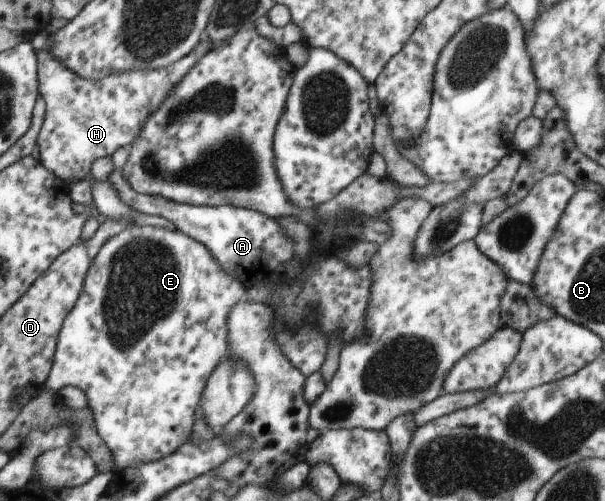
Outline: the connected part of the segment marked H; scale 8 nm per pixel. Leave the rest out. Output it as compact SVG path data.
M49 31L27 38L37 51L38 56L38 95L45 100L46 112L38 135L39 155L46 167L62 176L68 182L81 181L91 175L91 164L97 159L113 155L119 147L128 148L142 132L143 124L148 120L164 99L171 95L175 86L189 73L189 70L207 52L219 47L221 42L201 40L185 57L161 69L131 70L120 74L109 74L100 80L85 79L58 60L50 50L52 37Z

